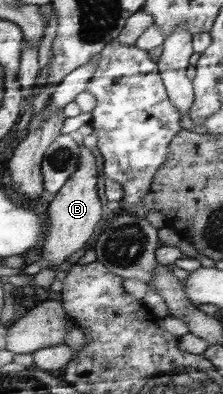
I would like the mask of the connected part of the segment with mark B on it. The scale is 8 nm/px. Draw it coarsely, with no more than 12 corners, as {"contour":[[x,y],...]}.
{"contour":[[81,144],[76,173],[49,204],[42,261],[81,250],[103,216],[99,168]]}

